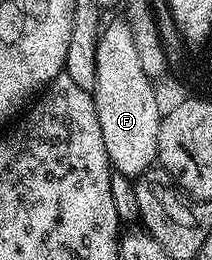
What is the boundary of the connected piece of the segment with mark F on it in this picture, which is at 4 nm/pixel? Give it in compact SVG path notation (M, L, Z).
M118 18L98 33L96 45L96 82L92 89L96 118L100 122L100 134L104 134L104 150L110 159L111 169L131 178L137 178L153 169L158 158L158 139L163 109L158 109L158 96L154 93L155 81L144 74L140 57L136 54L136 42L132 42L132 30L125 19Z

